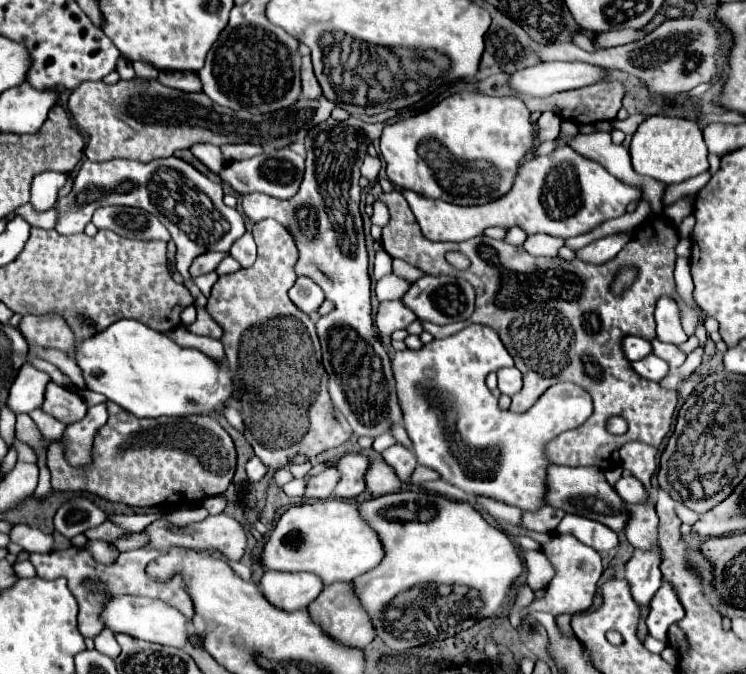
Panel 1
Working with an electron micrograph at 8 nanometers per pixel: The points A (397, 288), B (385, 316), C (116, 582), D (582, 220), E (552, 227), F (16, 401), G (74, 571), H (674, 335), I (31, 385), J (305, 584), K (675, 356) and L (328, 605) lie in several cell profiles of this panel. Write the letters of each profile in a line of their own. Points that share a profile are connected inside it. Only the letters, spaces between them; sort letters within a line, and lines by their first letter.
A
B
C G
D E
F I
H
J
K
L

